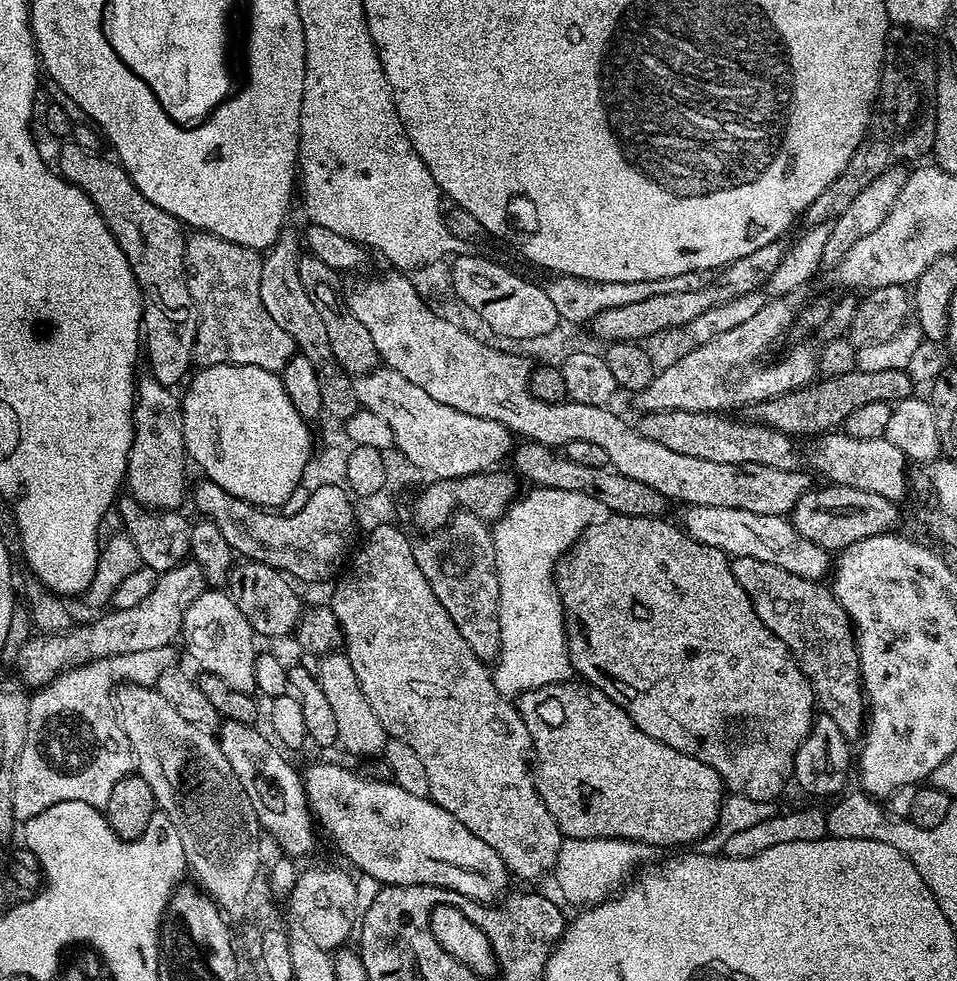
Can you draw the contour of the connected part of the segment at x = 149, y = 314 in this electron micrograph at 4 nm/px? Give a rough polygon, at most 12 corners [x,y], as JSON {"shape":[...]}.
{"shape":[[73,142],[58,171],[90,197],[144,299],[148,370],[194,364],[185,229],[128,169]]}

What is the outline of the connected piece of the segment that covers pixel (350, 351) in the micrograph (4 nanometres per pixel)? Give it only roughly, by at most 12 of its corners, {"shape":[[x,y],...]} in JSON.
{"shape":[[311,254],[299,266],[336,363],[352,378],[382,364],[354,318],[341,273]]}

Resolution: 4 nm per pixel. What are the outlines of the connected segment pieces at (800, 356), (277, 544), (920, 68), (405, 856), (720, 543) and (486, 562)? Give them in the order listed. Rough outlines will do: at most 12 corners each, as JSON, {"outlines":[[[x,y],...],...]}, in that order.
{"outlines":[[[769,304],[661,367],[641,413],[725,413],[817,379],[800,342],[754,365],[794,312]],[[207,478],[199,515],[237,557],[320,584],[349,559],[357,525],[343,484],[293,516]],[[892,26],[870,131],[810,202],[831,225],[888,168],[927,157],[936,45]],[[340,764],[302,777],[319,827],[381,886],[499,901],[499,854],[431,798]],[[688,506],[691,540],[817,582],[828,549],[791,519]],[[460,510],[414,555],[482,661],[500,654],[491,527]]]}

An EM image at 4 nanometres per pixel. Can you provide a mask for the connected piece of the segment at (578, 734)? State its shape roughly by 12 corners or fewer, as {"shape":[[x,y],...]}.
{"shape":[[573,678],[523,693],[567,839],[695,845],[726,789]]}

